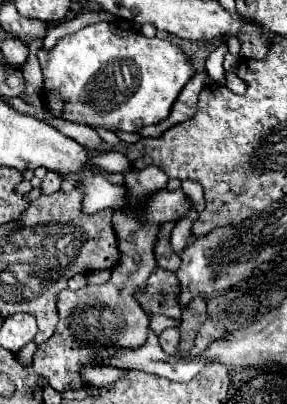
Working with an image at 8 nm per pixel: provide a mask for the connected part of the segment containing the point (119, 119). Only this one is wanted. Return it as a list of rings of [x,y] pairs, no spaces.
[[[97,22],[63,36],[53,50],[39,50],[47,110],[71,122],[137,132],[171,114],[183,86],[195,76],[193,60],[173,40],[145,38],[113,22]]]

